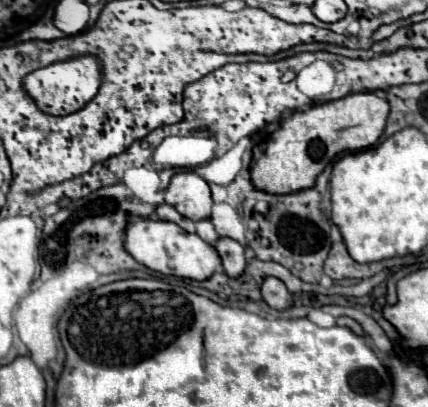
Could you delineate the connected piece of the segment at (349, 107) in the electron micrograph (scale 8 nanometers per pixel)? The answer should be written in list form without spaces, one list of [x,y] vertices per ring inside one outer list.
[[[350,93],[342,99],[328,101],[322,105],[314,105],[308,111],[296,111],[288,117],[280,119],[280,127],[264,141],[256,143],[252,149],[252,163],[250,163],[250,181],[258,191],[266,191],[272,195],[288,195],[302,189],[310,189],[316,185],[316,177],[324,171],[324,167],[338,155],[346,151],[360,151],[372,147],[386,125],[388,117],[388,103],[372,93]]]

